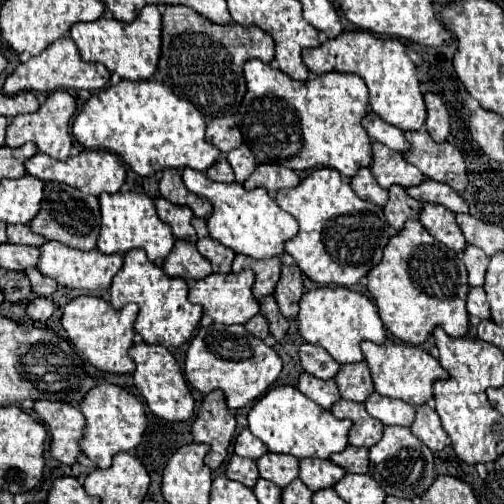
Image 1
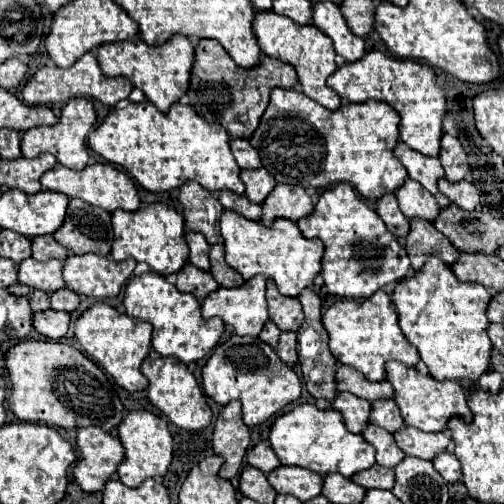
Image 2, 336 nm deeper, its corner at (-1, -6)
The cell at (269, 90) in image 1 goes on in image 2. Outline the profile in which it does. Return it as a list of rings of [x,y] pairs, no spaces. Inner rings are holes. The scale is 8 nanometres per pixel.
[[[274,88],[250,144],[258,150],[264,168],[280,184],[326,188],[348,182],[360,196],[378,200],[388,192],[396,192],[408,178],[404,164],[394,156],[398,124],[400,116],[396,116],[394,108],[376,100],[342,104],[342,108],[330,112],[302,92]]]

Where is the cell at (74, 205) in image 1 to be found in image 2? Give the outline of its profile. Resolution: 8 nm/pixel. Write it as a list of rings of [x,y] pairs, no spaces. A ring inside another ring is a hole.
[[[72,198],[68,204],[68,216],[54,232],[54,238],[72,254],[92,252],[98,256],[108,256],[114,240],[110,212]]]

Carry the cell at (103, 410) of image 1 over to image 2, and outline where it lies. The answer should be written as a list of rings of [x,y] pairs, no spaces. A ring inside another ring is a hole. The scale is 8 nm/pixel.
[[[134,410],[130,412],[118,426],[118,436],[126,450],[124,462],[118,466],[118,476],[126,486],[140,486],[146,478],[166,476],[172,464],[172,434],[168,430],[168,422],[148,410]]]

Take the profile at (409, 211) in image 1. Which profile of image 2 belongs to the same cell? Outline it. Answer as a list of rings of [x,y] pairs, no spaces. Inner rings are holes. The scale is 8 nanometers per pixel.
[[[410,220],[410,222],[412,222],[412,228],[406,236],[406,252],[416,272],[424,268],[426,258],[430,254],[440,258],[448,266],[456,264],[456,258],[460,256],[460,252],[450,244],[450,240],[444,234],[440,234],[434,228],[434,224],[426,220]]]

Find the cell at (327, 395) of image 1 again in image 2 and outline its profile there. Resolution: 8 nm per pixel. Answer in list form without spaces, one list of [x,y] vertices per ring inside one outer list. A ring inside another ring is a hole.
[[[340,392],[336,396],[336,400],[332,402],[332,408],[336,408],[344,416],[346,428],[350,432],[354,432],[354,434],[362,434],[362,430],[370,422],[368,420],[368,412],[372,410],[370,402],[362,400],[362,398],[356,398],[356,396],[348,394],[348,392]]]

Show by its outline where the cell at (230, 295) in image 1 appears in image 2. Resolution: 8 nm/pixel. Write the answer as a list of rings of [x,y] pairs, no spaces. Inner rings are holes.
[[[254,276],[248,282],[244,282],[240,288],[218,288],[216,292],[208,294],[202,302],[202,316],[212,318],[218,316],[224,320],[224,324],[232,326],[238,336],[258,336],[264,322],[268,320],[268,308],[266,308],[266,278]]]

